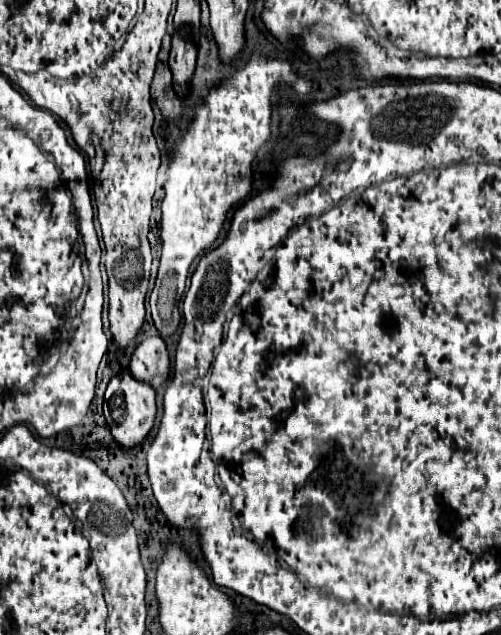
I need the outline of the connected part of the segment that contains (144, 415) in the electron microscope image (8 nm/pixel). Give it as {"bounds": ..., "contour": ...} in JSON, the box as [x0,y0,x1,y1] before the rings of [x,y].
{"bounds":[104,369,156,447],"contour":[[[122,369],[118,375],[114,375],[106,387],[106,401],[104,401],[104,417],[106,423],[114,435],[114,439],[124,445],[124,447],[132,447],[144,441],[144,437],[148,435],[148,431],[154,425],[154,417],[156,417],[156,401],[154,401],[156,393],[152,389],[152,385],[148,385],[146,381],[138,381],[132,377],[130,369]]]}

